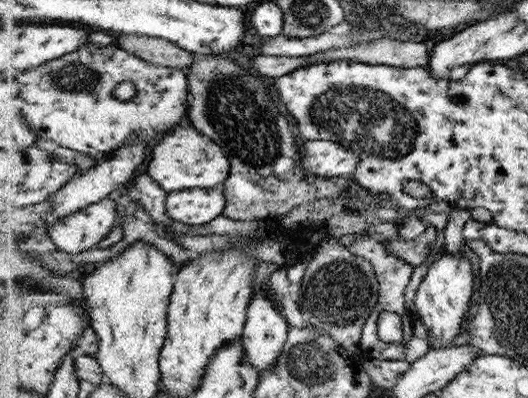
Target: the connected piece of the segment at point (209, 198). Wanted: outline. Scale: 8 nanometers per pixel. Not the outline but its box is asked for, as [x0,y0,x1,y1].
[168,187,228,227]

